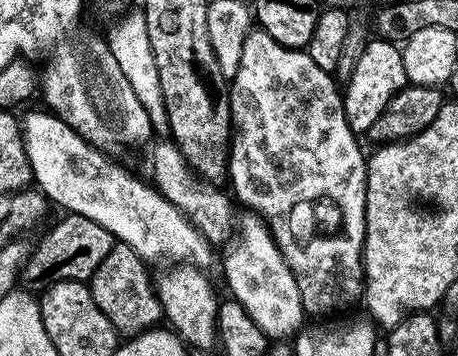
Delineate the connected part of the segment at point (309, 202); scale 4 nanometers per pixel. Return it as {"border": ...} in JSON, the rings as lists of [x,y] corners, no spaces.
{"border":[[[254,29],[246,37],[246,45],[242,45],[242,65],[238,65],[238,73],[234,80],[234,98],[231,100],[232,114],[234,116],[235,139],[230,145],[228,156],[228,179],[231,194],[237,204],[245,203],[249,212],[255,213],[264,220],[264,224],[270,229],[270,233],[276,238],[278,249],[290,265],[290,269],[296,274],[298,281],[298,293],[304,303],[305,316],[328,315],[335,316],[343,307],[348,307],[352,302],[359,300],[364,293],[364,234],[366,233],[366,177],[368,165],[366,151],[360,148],[357,132],[348,126],[344,116],[344,101],[341,92],[336,91],[337,80],[331,74],[318,65],[308,56],[307,50],[294,47],[283,47],[270,37],[270,33]]]}

